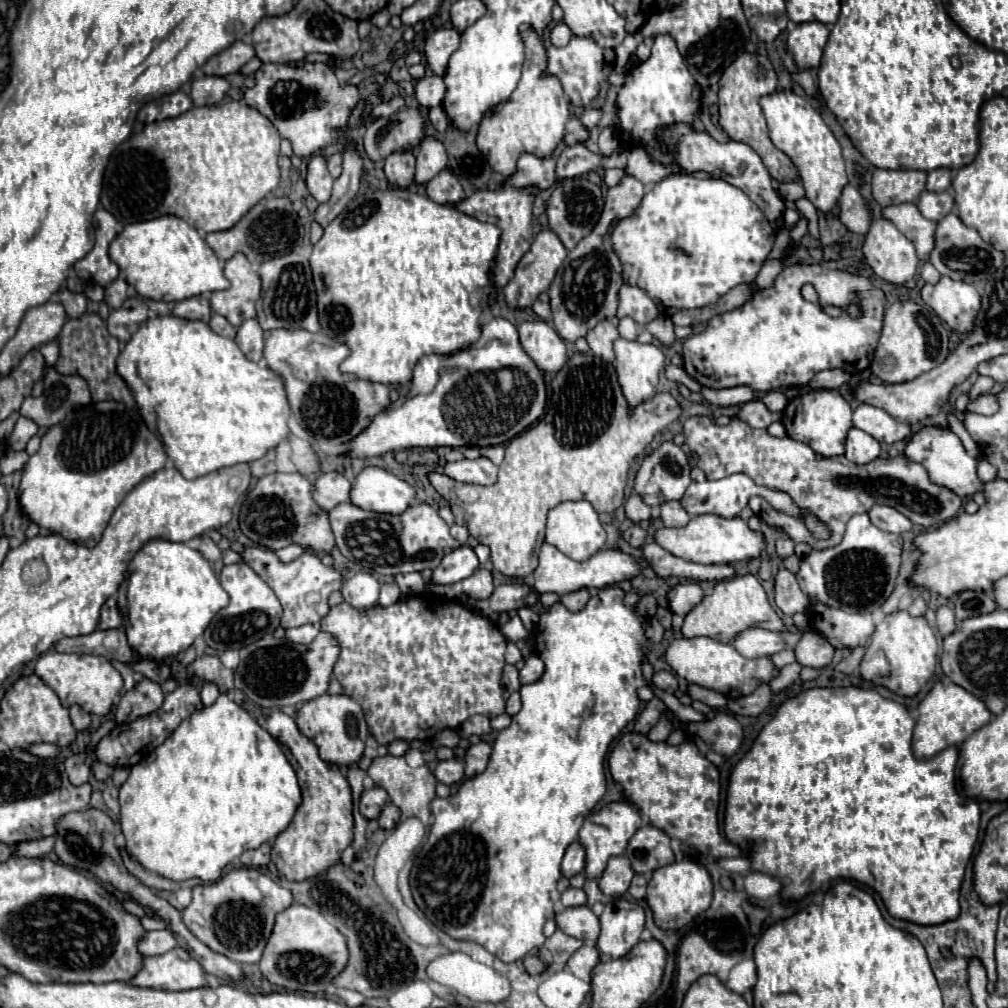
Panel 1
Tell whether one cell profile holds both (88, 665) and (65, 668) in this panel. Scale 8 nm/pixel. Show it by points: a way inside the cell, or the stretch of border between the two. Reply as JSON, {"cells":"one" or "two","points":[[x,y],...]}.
{"cells":"one","points":[[76,664]]}

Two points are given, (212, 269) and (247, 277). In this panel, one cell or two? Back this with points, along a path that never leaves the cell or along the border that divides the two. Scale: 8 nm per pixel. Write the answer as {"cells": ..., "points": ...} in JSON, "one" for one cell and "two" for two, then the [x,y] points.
{"cells":"two","points":[[209,295],[211,295],[214,291],[223,291],[230,288],[230,281],[228,281],[228,278],[226,277],[226,275],[224,275],[224,263]]}

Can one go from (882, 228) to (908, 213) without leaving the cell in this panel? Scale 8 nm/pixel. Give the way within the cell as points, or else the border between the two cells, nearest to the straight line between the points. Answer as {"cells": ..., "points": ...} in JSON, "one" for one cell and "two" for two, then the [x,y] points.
{"cells":"two","points":[[884,218],[888,219],[888,221],[891,221],[910,241],[912,241],[912,243],[915,245],[917,256],[921,259],[922,263]]}

